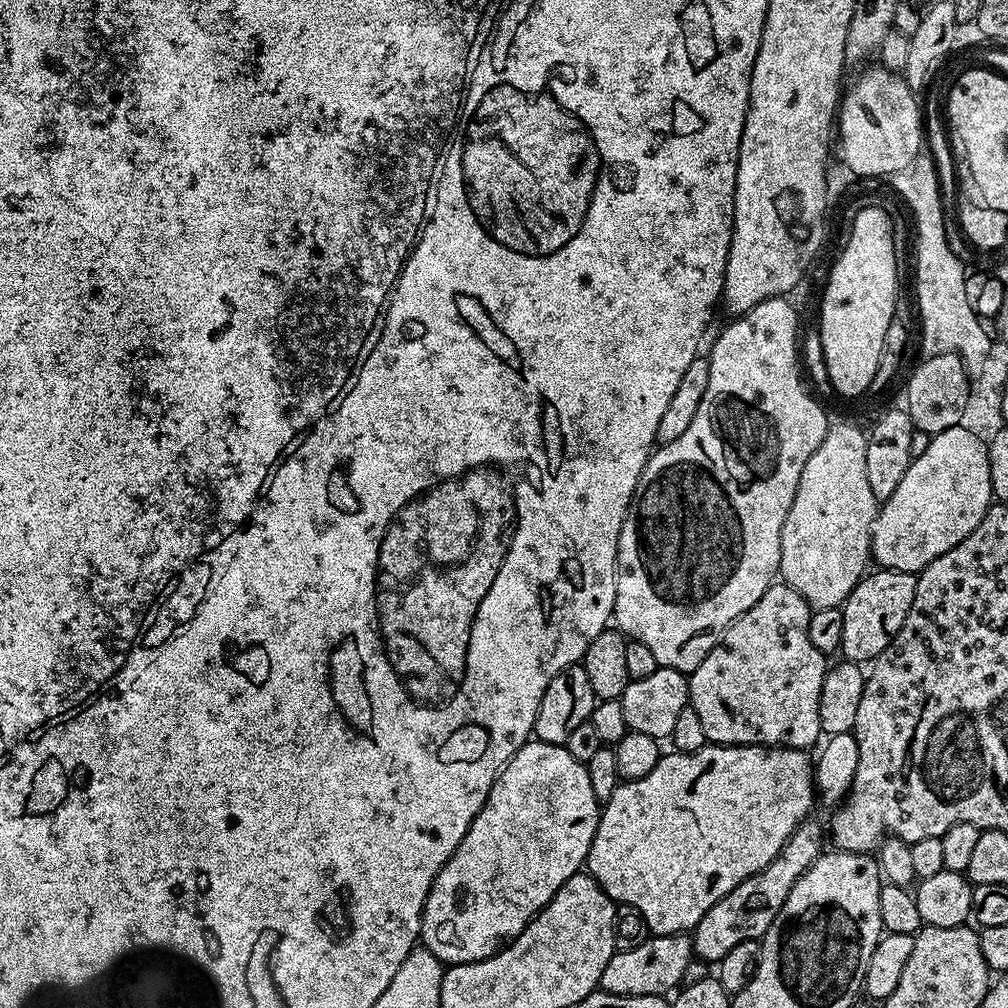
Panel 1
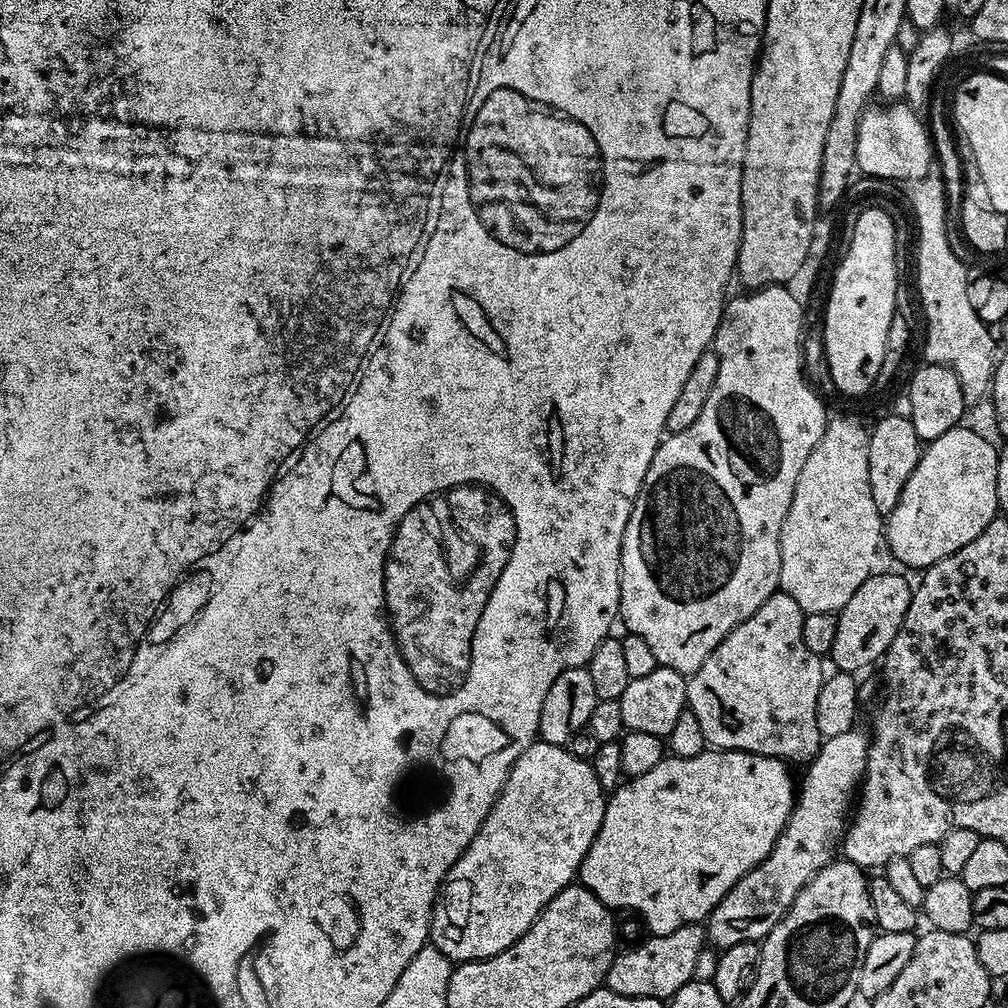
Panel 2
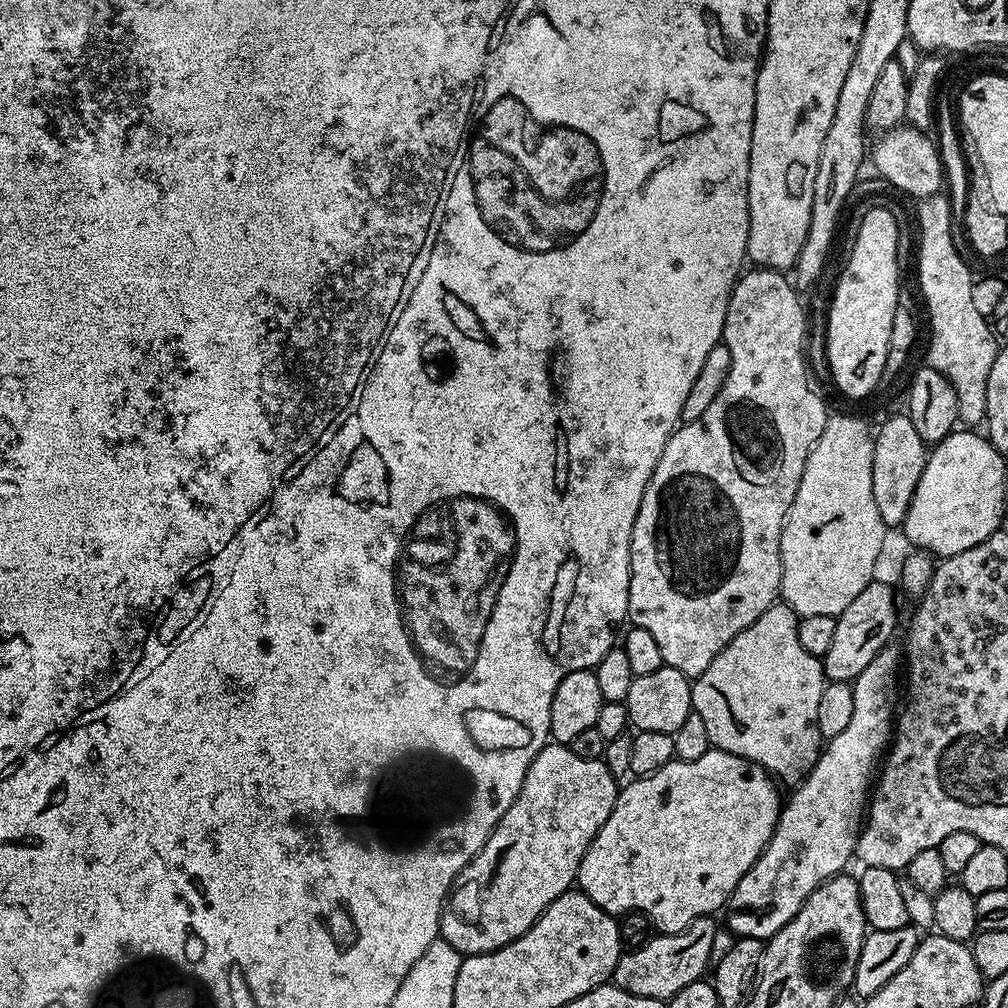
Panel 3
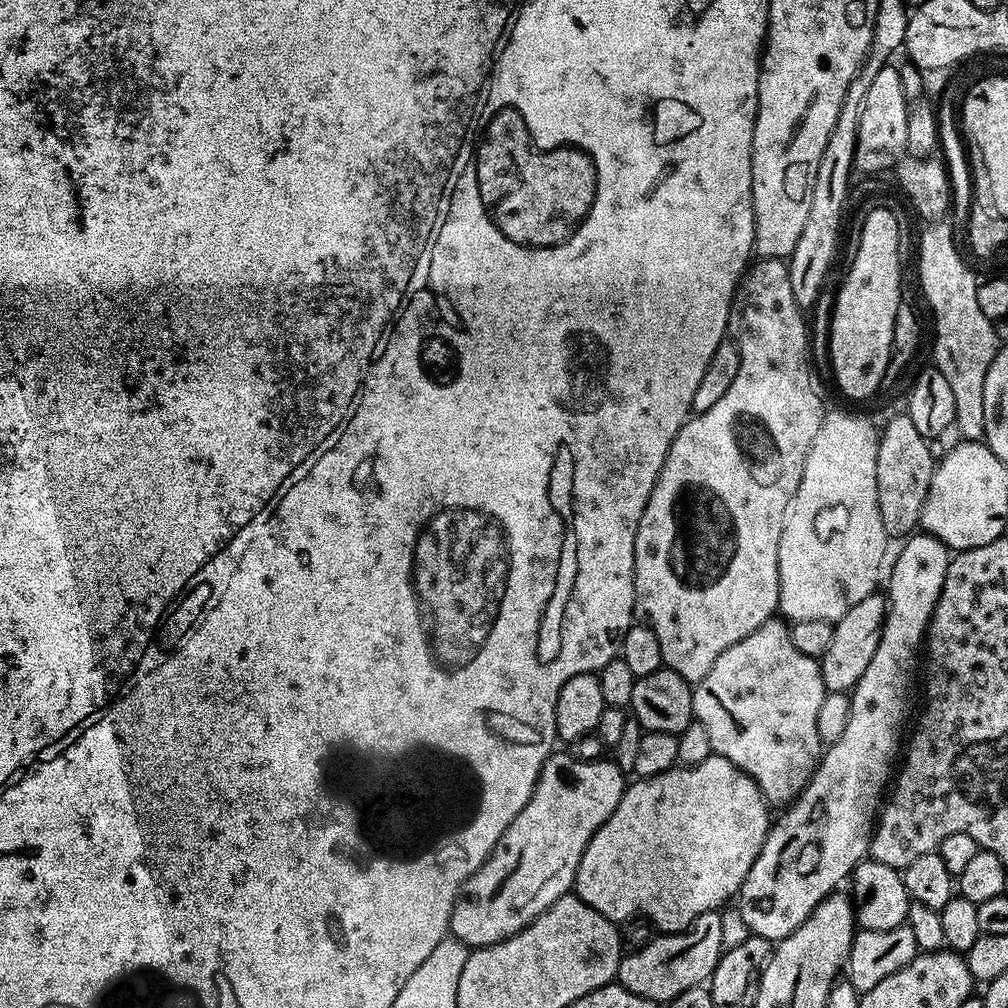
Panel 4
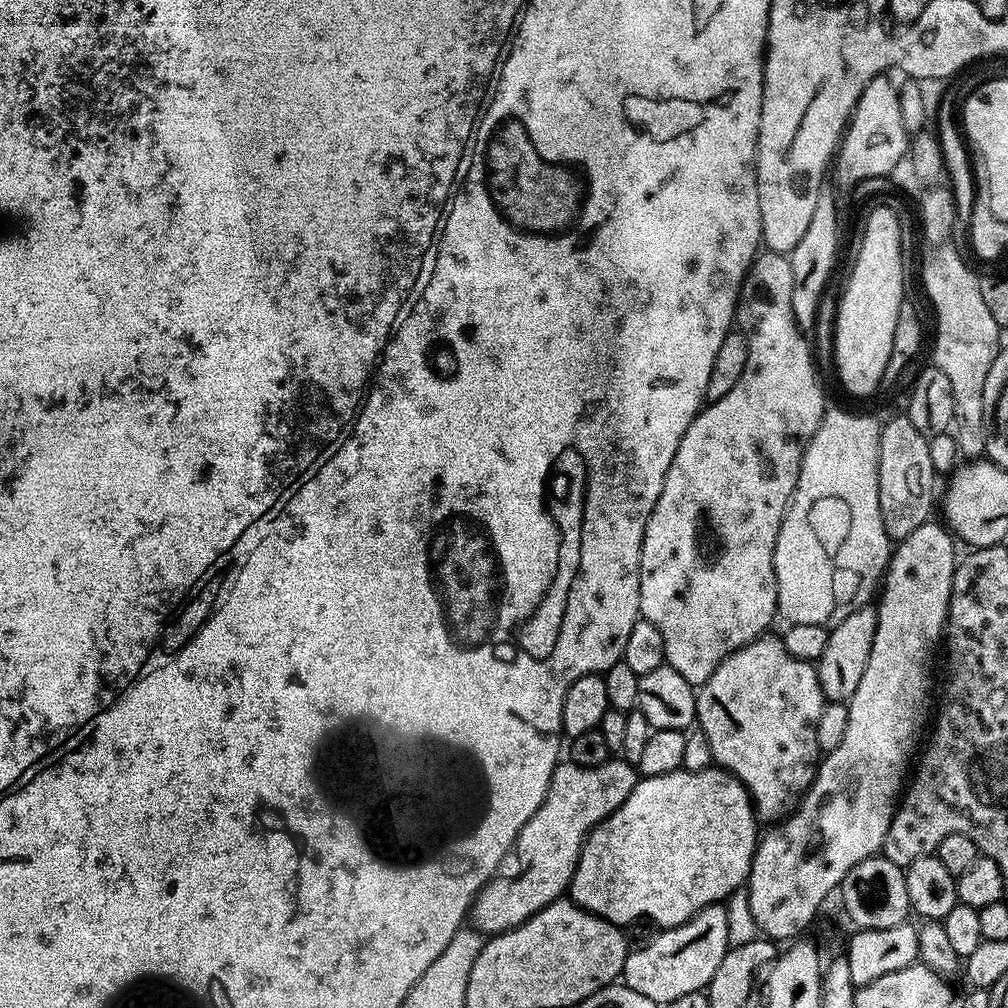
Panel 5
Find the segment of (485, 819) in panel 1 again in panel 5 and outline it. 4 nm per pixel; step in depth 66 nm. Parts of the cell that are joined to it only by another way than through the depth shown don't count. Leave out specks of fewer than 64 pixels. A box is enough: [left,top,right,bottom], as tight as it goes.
[470,758,637,934]

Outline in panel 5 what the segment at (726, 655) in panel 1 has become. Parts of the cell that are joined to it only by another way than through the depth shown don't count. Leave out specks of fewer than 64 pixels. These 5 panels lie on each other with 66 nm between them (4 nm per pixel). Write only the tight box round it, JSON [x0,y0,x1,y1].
[696,634,826,822]

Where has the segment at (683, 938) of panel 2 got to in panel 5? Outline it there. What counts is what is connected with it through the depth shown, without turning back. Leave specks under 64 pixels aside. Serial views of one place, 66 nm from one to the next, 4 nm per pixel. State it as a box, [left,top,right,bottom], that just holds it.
[622,903,728,1006]

